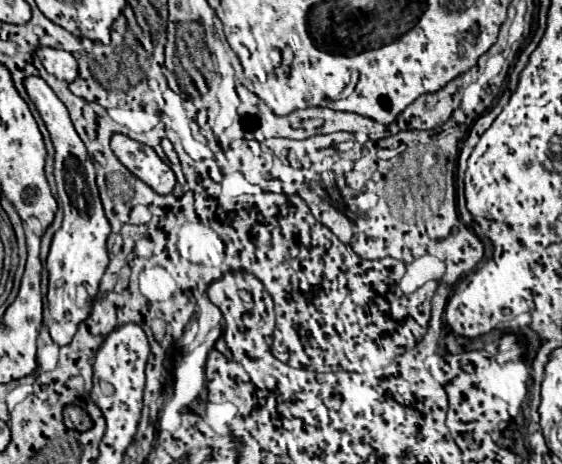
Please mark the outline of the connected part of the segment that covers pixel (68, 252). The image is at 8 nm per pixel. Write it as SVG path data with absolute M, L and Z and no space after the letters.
M27 76L23 80L23 86L29 98L33 100L37 112L41 114L51 134L51 142L55 146L55 182L57 182L59 200L63 204L63 226L55 232L51 250L47 256L49 273L47 301L49 314L51 314L51 320L47 326L49 326L53 342L57 342L59 346L65 346L73 340L79 324L89 316L89 306L79 308L75 304L75 288L85 286L89 296L93 298L97 294L101 276L109 264L105 242L111 232L111 226L105 218L105 212L99 200L99 192L95 184L95 166L85 150L83 140L73 128L73 122L69 118L65 104L57 98L57 94L41 76Z

